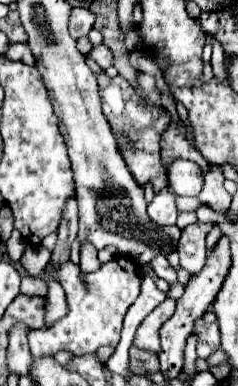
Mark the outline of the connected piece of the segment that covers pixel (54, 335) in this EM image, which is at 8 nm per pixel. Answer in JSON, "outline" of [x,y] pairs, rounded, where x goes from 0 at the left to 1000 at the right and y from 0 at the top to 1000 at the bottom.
{"outline":[[[496,663],[429,684],[420,699],[361,710],[336,699],[336,689],[277,679],[252,689],[244,725],[277,751],[286,813],[252,824],[235,839],[218,839],[210,850],[118,860],[134,927],[202,922],[202,917],[218,922],[244,907],[277,907],[311,922],[353,922],[353,917],[403,912],[420,896],[487,902],[504,886],[521,813],[588,762],[597,715],[588,715],[580,684],[563,674],[538,674],[529,663]]]}

